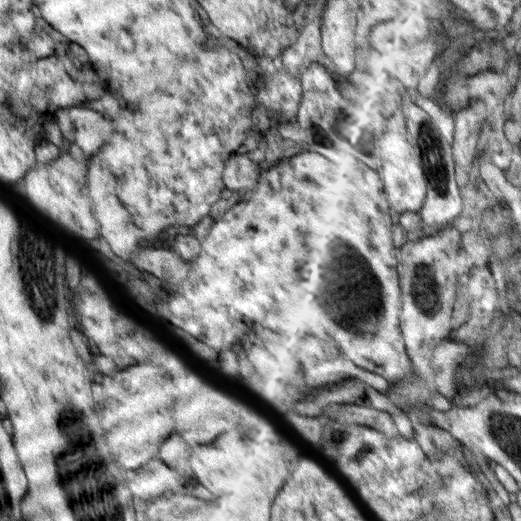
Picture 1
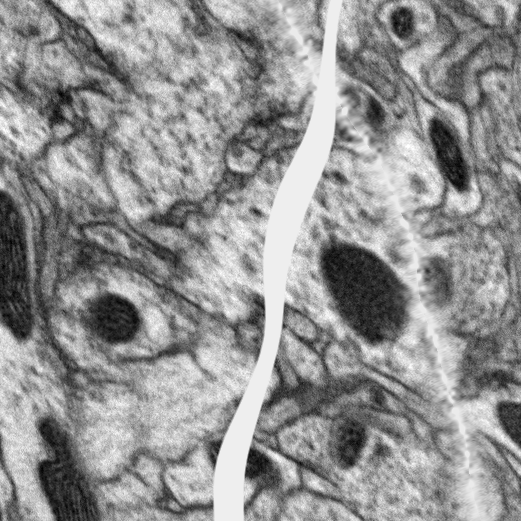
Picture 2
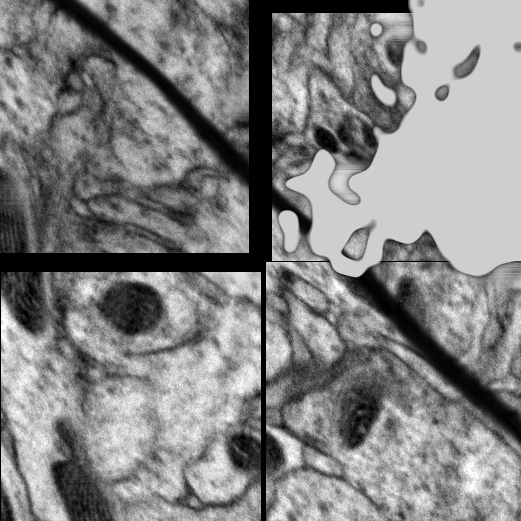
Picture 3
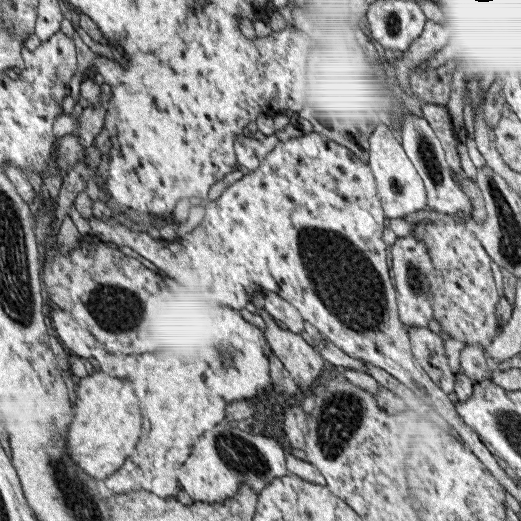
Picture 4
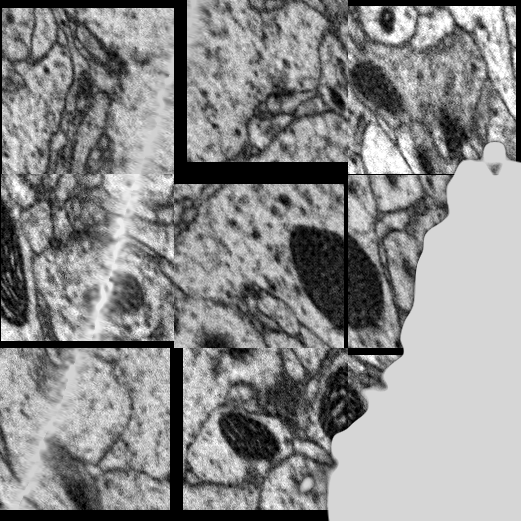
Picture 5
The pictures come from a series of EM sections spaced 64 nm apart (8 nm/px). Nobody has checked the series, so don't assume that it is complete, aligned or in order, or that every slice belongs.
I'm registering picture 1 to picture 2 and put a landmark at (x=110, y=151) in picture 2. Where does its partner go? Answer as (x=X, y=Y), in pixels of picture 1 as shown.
(x=95, y=174)

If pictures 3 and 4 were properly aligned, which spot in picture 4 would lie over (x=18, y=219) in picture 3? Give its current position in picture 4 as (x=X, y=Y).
(x=23, y=234)

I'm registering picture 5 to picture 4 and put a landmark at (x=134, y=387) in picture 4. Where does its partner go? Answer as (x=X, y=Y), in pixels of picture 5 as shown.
(x=131, y=368)

